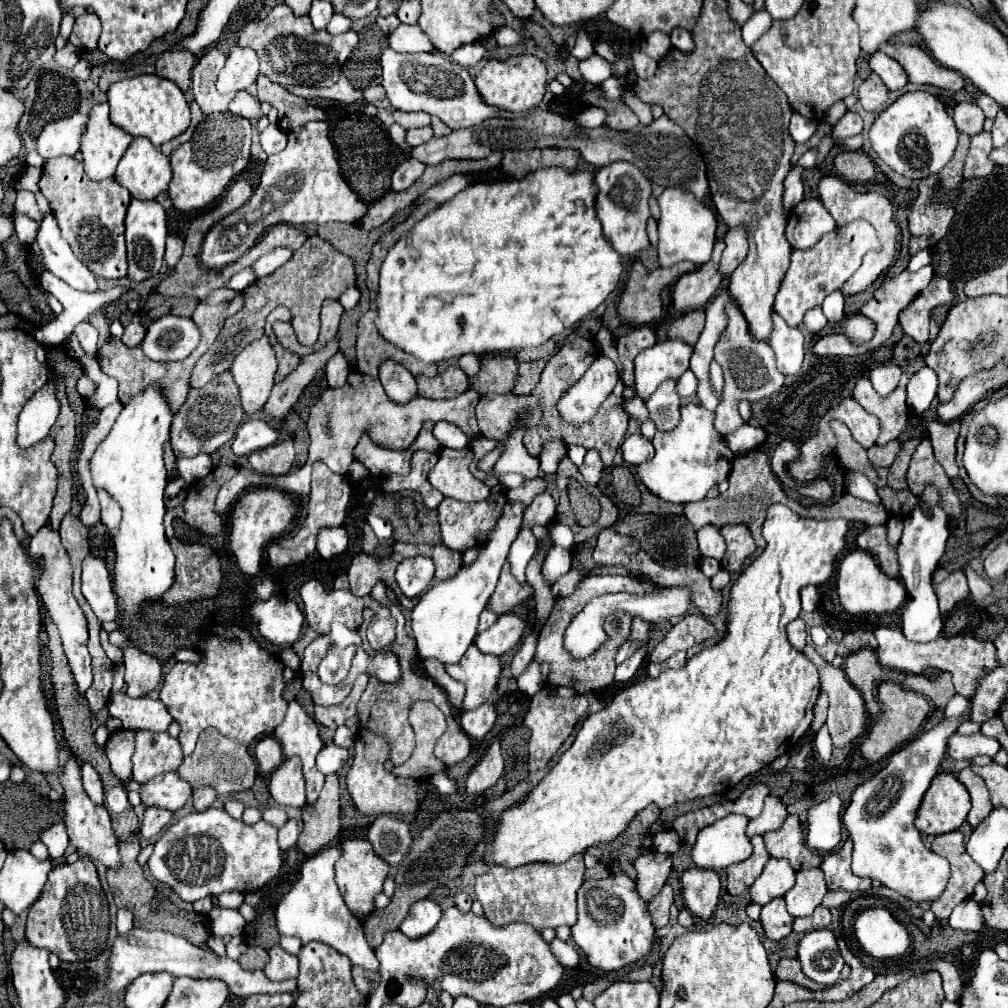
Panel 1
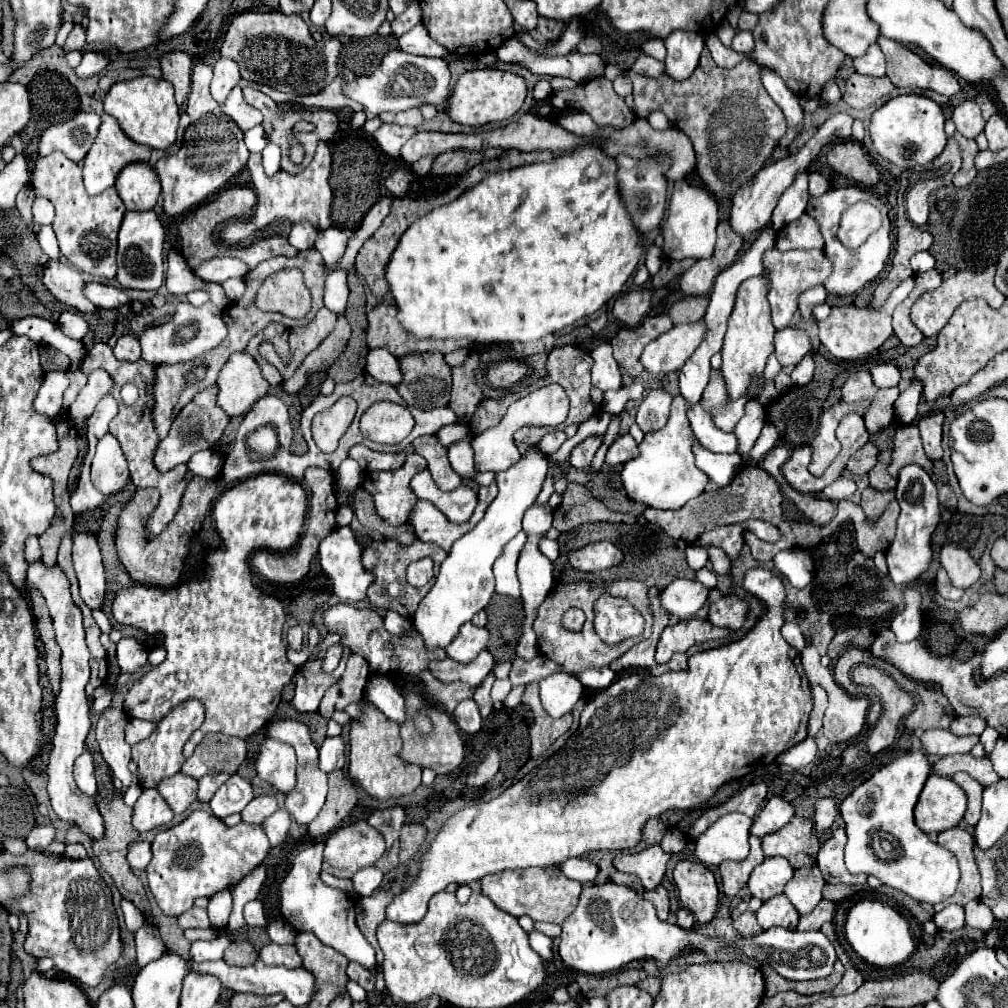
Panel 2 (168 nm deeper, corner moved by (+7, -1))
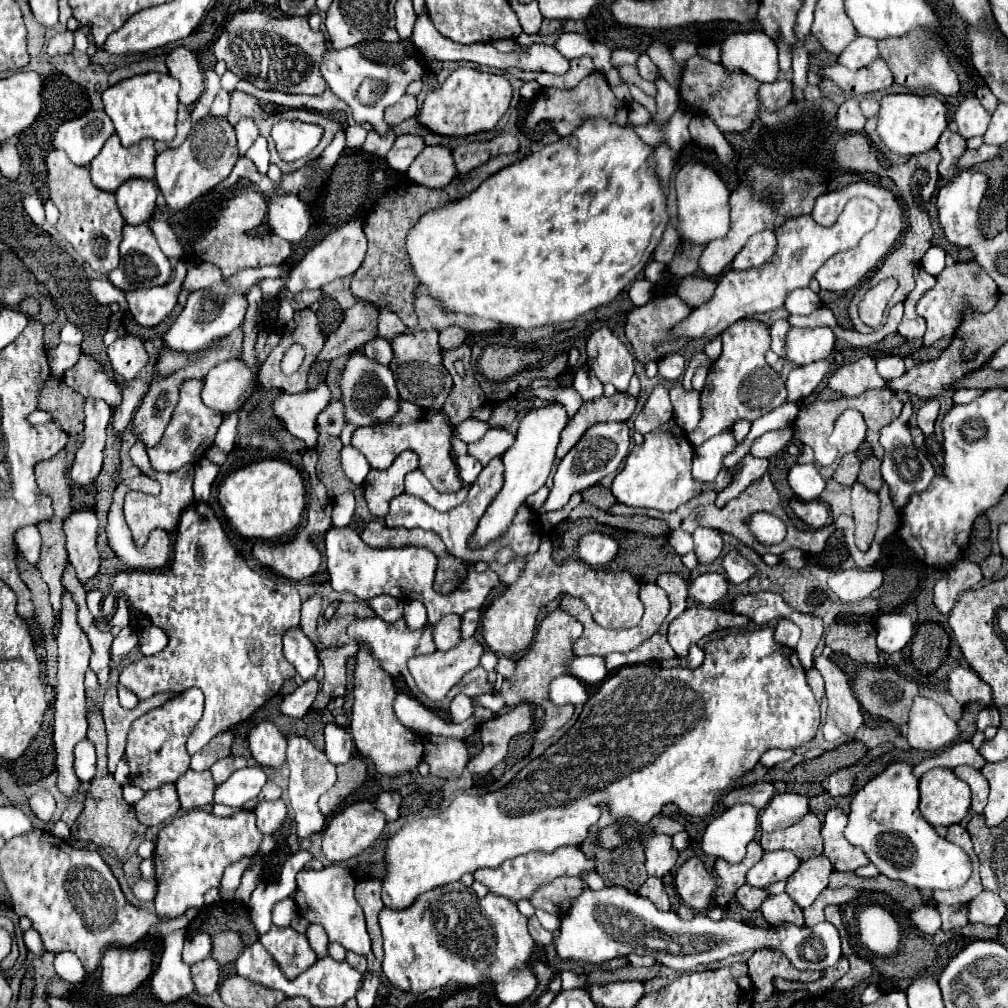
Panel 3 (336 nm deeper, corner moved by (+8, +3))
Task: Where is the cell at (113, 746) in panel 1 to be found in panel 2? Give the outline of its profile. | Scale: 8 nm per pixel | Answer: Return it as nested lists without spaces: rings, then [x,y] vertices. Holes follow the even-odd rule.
[[[109,707],[97,723],[97,743],[113,777],[117,777],[125,787],[129,787],[131,747],[125,741],[125,725],[127,725],[125,711],[121,707],[115,709]]]

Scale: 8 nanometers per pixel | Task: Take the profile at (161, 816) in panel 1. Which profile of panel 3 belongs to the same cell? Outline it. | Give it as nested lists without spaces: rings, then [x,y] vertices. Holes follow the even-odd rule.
[[[168,783],[158,789],[146,791],[146,795],[134,805],[140,823],[144,825],[162,825],[172,819],[180,811],[180,799],[176,793],[176,785]]]

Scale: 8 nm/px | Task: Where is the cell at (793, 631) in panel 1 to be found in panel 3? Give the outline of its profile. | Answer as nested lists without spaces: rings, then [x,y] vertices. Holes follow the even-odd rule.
[[[780,619],[776,629],[774,629],[774,639],[780,643],[780,645],[786,645],[786,647],[796,647],[798,639],[800,639],[800,629],[788,621],[788,619]]]

